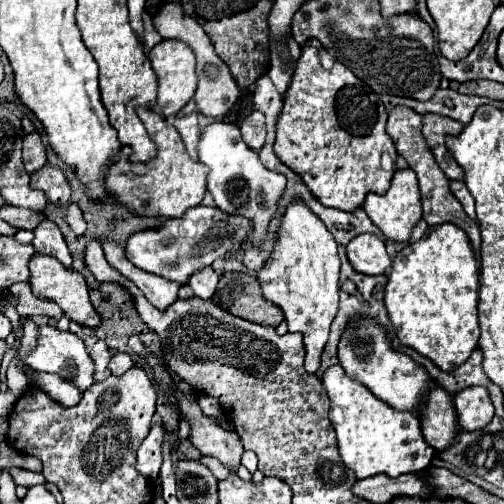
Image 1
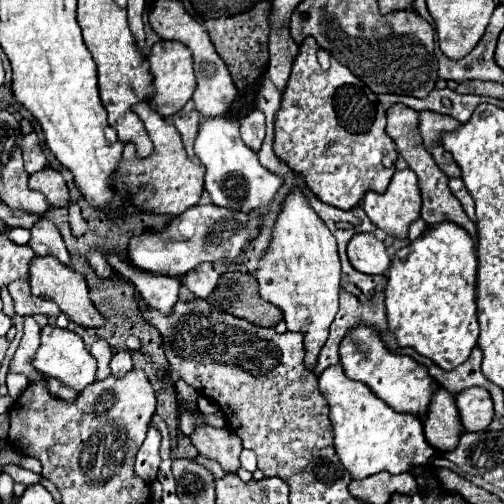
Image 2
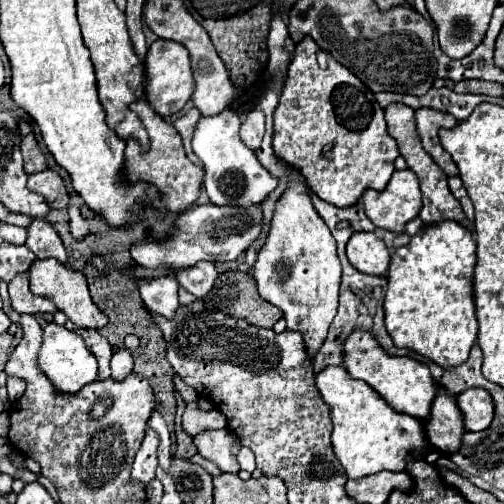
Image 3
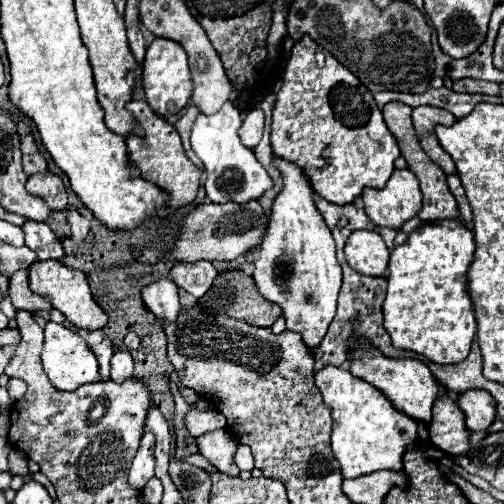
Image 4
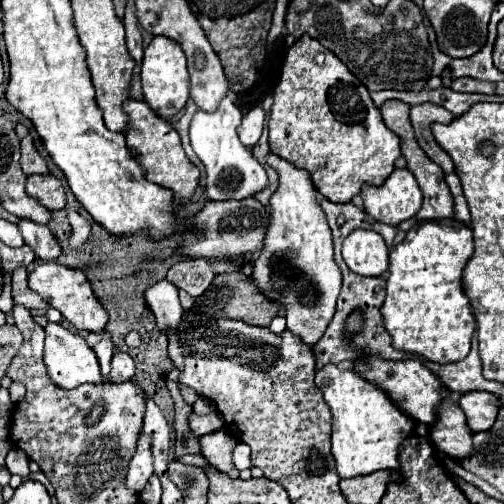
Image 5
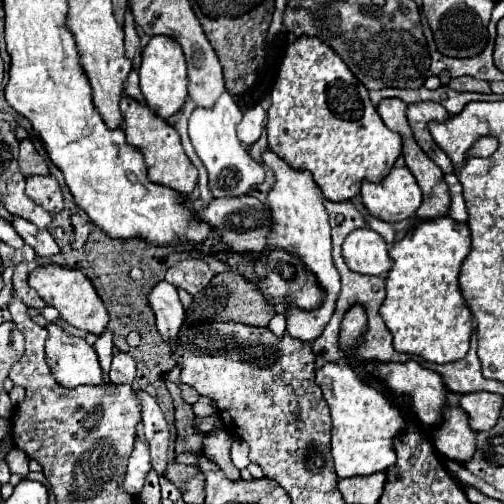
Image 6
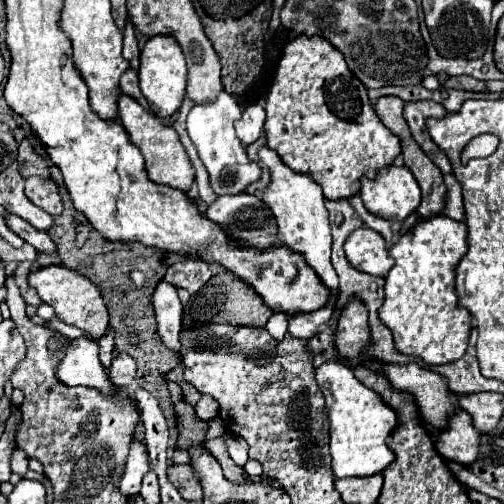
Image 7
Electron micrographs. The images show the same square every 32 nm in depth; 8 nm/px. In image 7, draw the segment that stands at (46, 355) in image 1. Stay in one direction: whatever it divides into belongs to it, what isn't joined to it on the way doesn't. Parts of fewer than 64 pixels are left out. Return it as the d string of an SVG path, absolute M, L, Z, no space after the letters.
M86 336L70 340L68 352L58 366L56 376L66 386L88 386L102 390L106 396L118 394L118 388L110 380L110 372L98 358L98 342Z

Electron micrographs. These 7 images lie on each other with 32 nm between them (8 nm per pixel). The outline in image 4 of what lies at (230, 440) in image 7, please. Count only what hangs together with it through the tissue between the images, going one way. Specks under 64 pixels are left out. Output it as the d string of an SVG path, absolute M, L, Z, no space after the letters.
M240 444L240 446L238 446L234 460L236 460L236 466L238 466L240 470L252 470L252 468L254 468L252 452L250 452L250 448L248 448L248 446L244 446L244 444Z

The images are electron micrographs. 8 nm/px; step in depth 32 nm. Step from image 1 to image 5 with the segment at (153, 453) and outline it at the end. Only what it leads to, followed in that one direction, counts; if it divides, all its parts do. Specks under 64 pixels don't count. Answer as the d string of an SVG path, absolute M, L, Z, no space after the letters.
M140 436L138 438L138 446L136 452L130 460L128 466L128 474L126 474L126 488L132 492L142 492L144 484L148 482L150 474L154 472L152 468L152 452L150 452L150 438L148 436Z

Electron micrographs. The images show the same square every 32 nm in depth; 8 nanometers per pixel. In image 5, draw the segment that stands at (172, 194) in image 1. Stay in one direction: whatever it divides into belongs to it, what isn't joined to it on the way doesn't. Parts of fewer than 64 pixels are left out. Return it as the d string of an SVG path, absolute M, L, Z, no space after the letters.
M128 98L128 100L124 100L122 108L128 114L126 144L128 144L128 148L132 148L140 156L140 162L142 162L142 166L146 170L146 178L150 182L154 182L154 184L170 188L174 192L176 202L190 200L190 196L194 194L194 190L198 186L200 172L188 160L188 156L184 154L178 132L164 118L156 116L156 112L152 112L146 102L138 102L138 100Z

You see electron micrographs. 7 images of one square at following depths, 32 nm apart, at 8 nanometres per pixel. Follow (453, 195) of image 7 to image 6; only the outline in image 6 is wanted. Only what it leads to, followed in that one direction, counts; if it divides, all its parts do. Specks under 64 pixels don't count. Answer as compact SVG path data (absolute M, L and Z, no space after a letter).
M446 174L444 176L448 188L450 188L450 208L448 208L448 216L454 218L456 222L466 222L468 214L466 214L466 204L462 198L462 186L458 182L458 178L454 174Z

